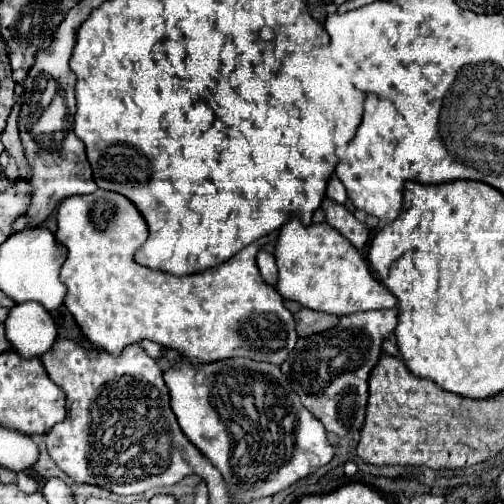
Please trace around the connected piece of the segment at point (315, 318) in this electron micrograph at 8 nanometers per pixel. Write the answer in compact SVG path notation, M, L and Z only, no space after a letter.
M300 309L298 313L294 313L294 323L298 337L308 337L312 333L322 333L334 327L338 323L338 317L328 313L314 313L312 309Z

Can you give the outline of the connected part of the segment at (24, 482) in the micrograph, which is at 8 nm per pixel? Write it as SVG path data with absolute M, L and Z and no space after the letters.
M20 473L18 475L18 483L16 483L18 487L20 487L20 491L24 491L24 493L38 493L40 491L40 485L30 477L30 475L26 475L26 473Z

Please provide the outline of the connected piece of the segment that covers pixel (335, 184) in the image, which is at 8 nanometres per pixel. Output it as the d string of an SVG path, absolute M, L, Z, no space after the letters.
M336 175L328 181L326 197L328 197L328 199L332 199L332 201L336 201L336 203L344 203L344 201L346 201L346 189L344 189L344 185L338 181L338 177L336 177Z

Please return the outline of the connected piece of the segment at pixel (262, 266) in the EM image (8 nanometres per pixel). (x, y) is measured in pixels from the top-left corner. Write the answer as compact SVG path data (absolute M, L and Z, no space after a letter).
M260 249L257 254L257 265L264 281L275 286L278 279L278 270L274 256L264 249Z

